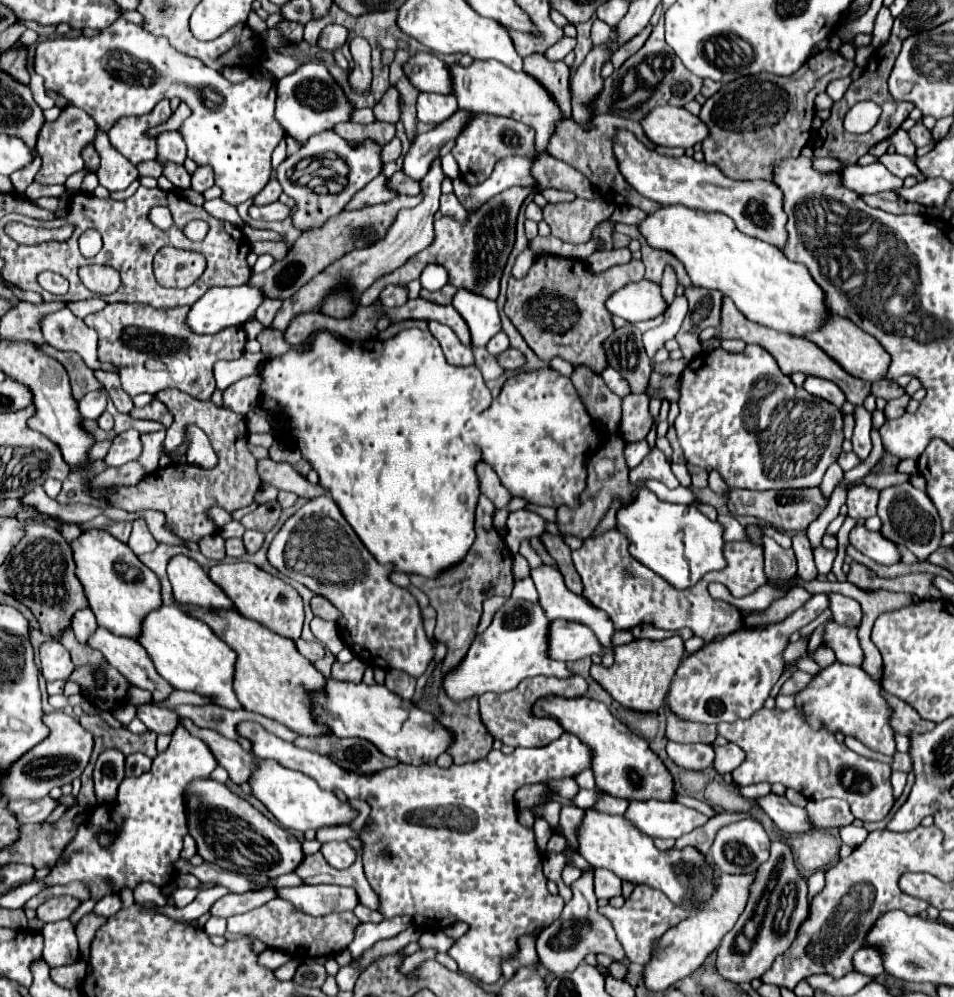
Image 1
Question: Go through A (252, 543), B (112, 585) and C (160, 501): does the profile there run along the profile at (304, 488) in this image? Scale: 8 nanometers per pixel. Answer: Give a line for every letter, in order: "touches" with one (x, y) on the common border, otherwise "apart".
A: apart
B: apart
C: touches (257, 472)

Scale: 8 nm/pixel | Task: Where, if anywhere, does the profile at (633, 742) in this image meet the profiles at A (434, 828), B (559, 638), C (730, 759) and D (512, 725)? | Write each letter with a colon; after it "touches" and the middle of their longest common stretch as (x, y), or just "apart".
A: touches (585, 743)
B: apart
C: apart
D: touches (549, 716)

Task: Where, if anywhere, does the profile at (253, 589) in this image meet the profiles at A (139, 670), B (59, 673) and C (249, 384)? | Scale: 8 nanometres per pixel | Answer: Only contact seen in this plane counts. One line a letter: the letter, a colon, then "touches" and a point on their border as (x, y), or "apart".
A: apart
B: apart
C: apart

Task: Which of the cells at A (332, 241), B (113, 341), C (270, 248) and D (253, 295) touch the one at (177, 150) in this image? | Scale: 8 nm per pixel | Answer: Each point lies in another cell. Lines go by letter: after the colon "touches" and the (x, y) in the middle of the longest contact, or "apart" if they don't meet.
A: apart
B: apart
C: apart
D: apart

